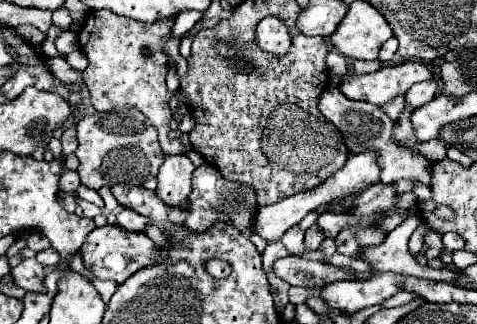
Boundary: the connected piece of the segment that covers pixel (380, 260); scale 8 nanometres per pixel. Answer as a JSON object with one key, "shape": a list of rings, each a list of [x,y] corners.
{"shape":[[[411,213],[395,231],[391,231],[383,245],[371,245],[363,251],[363,261],[371,265],[373,271],[391,271],[391,273],[401,273],[401,275],[411,275],[419,279],[429,279],[429,281],[447,281],[447,283],[457,283],[461,271],[453,271],[449,267],[445,269],[433,269],[427,265],[419,265],[415,255],[411,255],[407,241],[413,235],[413,231],[419,227],[419,219]]]}

